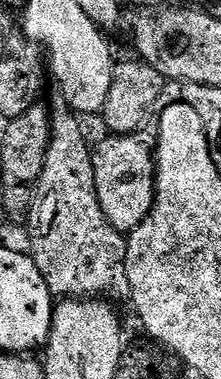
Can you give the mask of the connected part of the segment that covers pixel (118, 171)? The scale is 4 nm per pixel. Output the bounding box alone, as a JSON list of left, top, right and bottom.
[92,134,156,233]

